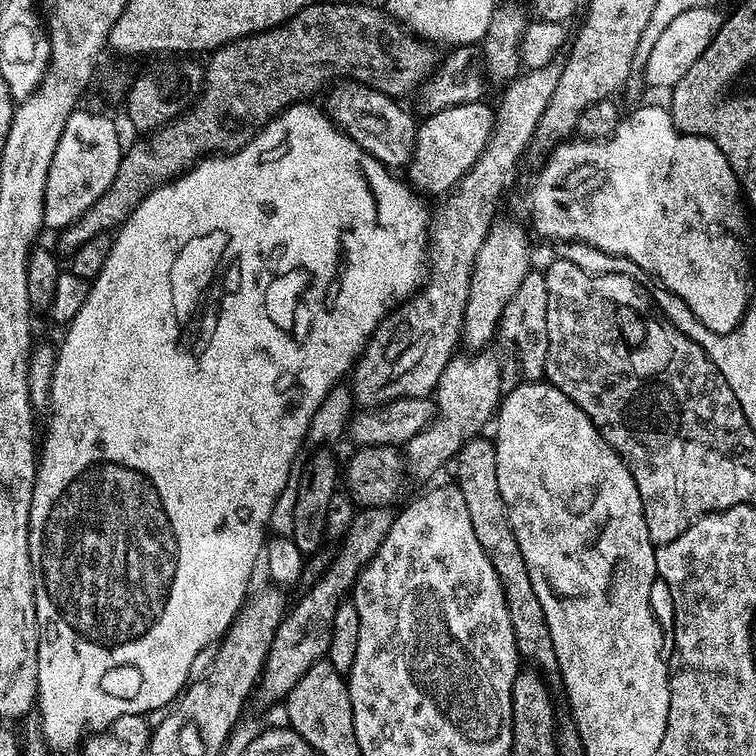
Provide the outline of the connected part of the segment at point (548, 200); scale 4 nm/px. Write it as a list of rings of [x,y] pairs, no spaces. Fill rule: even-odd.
[[[648,104],[645,108],[636,108],[632,113],[625,115],[607,138],[580,138],[577,144],[572,142],[560,142],[548,156],[548,161],[540,168],[540,173],[532,180],[532,189],[528,192],[528,212],[532,215],[531,231],[545,236],[548,240],[560,240],[559,242],[575,242],[588,244],[590,247],[606,252],[615,258],[625,256],[632,264],[637,264],[644,272],[649,272],[663,287],[667,288],[714,334],[721,336],[732,332],[739,326],[744,318],[744,311],[748,309],[750,297],[748,297],[748,216],[746,200],[742,195],[740,181],[737,180],[726,154],[718,150],[714,142],[710,142],[705,136],[691,136],[680,132],[674,126],[672,113],[667,107],[659,108],[656,104]]]

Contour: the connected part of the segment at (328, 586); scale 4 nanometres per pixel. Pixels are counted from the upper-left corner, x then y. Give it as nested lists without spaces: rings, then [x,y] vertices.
[[[391,507],[359,509],[342,543],[335,549],[332,564],[326,569],[324,576],[318,578],[314,586],[296,600],[298,602],[293,608],[291,605],[285,611],[284,620],[274,634],[274,642],[270,642],[264,670],[258,681],[258,696],[260,692],[262,699],[270,700],[269,702],[283,701],[290,690],[294,690],[298,678],[302,678],[302,674],[306,674],[310,666],[327,657],[330,634],[334,634],[334,614],[351,593],[360,571],[371,562],[386,534],[390,534],[393,515]]]

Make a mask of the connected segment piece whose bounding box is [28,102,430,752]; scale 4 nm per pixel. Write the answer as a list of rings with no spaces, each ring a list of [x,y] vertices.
[[[312,102],[290,104],[279,116],[275,116],[273,120],[263,125],[249,140],[246,147],[231,154],[213,154],[201,160],[199,164],[194,165],[190,171],[185,172],[176,180],[163,184],[160,188],[155,188],[130,213],[127,222],[120,225],[115,233],[110,258],[106,258],[106,266],[96,275],[96,279],[91,281],[88,297],[82,310],[78,310],[78,314],[72,319],[71,324],[67,325],[65,332],[68,333],[65,334],[64,341],[58,344],[54,378],[50,382],[50,394],[48,395],[50,412],[53,412],[53,416],[52,421],[48,424],[48,433],[44,436],[44,444],[42,436],[42,443],[38,448],[36,481],[30,502],[30,522],[28,523],[28,537],[30,538],[28,549],[34,574],[36,625],[38,626],[38,690],[36,698],[41,720],[41,730],[39,729],[39,731],[42,733],[45,745],[51,751],[52,748],[56,752],[70,751],[76,743],[77,747],[85,739],[89,729],[103,729],[118,718],[122,718],[122,714],[149,714],[148,712],[156,711],[159,713],[161,710],[167,709],[183,693],[192,676],[194,658],[198,658],[202,649],[213,647],[228,631],[228,627],[232,625],[232,619],[238,615],[249,595],[248,583],[252,580],[256,559],[258,561],[261,559],[262,549],[266,544],[264,532],[269,531],[271,511],[274,510],[279,496],[293,477],[292,463],[295,462],[300,447],[305,447],[308,439],[308,427],[314,417],[314,412],[326,398],[327,392],[351,373],[357,358],[364,350],[364,344],[371,338],[372,331],[384,321],[385,316],[397,304],[404,303],[409,296],[415,296],[427,277],[427,230],[430,226],[430,210],[428,212],[423,201],[425,199],[403,179],[395,180],[392,177],[395,175],[385,168],[382,161],[366,154],[366,150],[362,150],[362,146],[358,146],[342,129],[336,126],[327,112],[321,110],[317,105],[316,108]]]

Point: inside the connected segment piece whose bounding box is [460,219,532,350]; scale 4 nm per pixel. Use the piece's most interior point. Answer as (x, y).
(502, 262)

